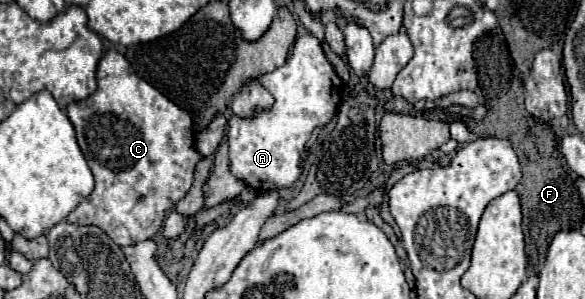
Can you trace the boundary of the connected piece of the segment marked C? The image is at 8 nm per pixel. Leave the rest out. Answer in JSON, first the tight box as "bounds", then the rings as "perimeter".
{"bounds":[67,50,201,246],"perimeter":[[[115,50],[105,52],[99,62],[97,92],[87,100],[69,104],[67,116],[75,126],[79,148],[83,150],[85,160],[95,176],[95,190],[67,216],[67,222],[99,226],[119,246],[153,238],[161,230],[167,212],[193,184],[193,170],[201,154],[193,146],[195,140],[191,116],[165,98],[157,88],[139,78],[131,64]]]}

